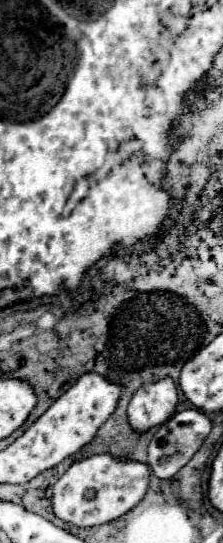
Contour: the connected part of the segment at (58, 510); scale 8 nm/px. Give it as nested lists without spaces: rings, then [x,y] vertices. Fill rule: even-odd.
[[[110,453],[92,455],[80,459],[68,467],[68,471],[54,483],[52,493],[52,511],[66,523],[76,527],[94,527],[118,519],[130,511],[148,489],[150,467],[146,463],[134,461],[130,457],[114,457]]]

